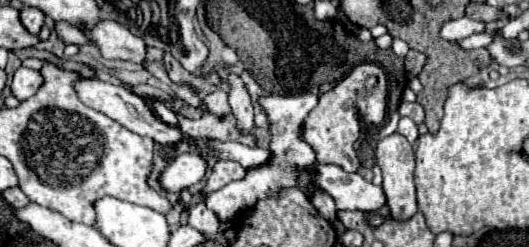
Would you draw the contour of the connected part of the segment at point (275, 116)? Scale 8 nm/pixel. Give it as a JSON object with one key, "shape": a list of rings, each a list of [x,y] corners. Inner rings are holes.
{"shape":[[[316,85],[300,95],[288,95],[288,97],[270,95],[270,97],[260,99],[262,109],[270,123],[270,149],[274,149],[274,165],[270,165],[270,169],[250,169],[246,173],[246,181],[232,181],[230,185],[222,187],[220,191],[204,197],[206,207],[212,209],[222,221],[234,219],[238,213],[242,213],[242,209],[250,209],[250,205],[254,205],[254,201],[258,201],[262,197],[270,197],[270,193],[278,193],[278,189],[298,187],[298,185],[294,185],[294,165],[314,165],[314,161],[316,161],[310,145],[306,145],[306,141],[302,141],[302,137],[298,137],[298,129],[300,129],[300,123],[310,113],[310,109],[316,107],[318,91],[320,91],[320,87]]]}

